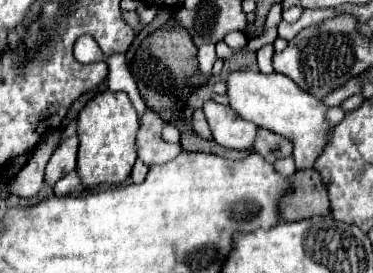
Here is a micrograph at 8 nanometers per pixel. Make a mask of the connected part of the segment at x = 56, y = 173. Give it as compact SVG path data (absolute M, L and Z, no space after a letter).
M76 135L58 145L58 149L52 153L52 157L46 165L44 181L48 185L54 185L60 177L64 177L66 173L76 169L76 151L78 151L78 137Z

